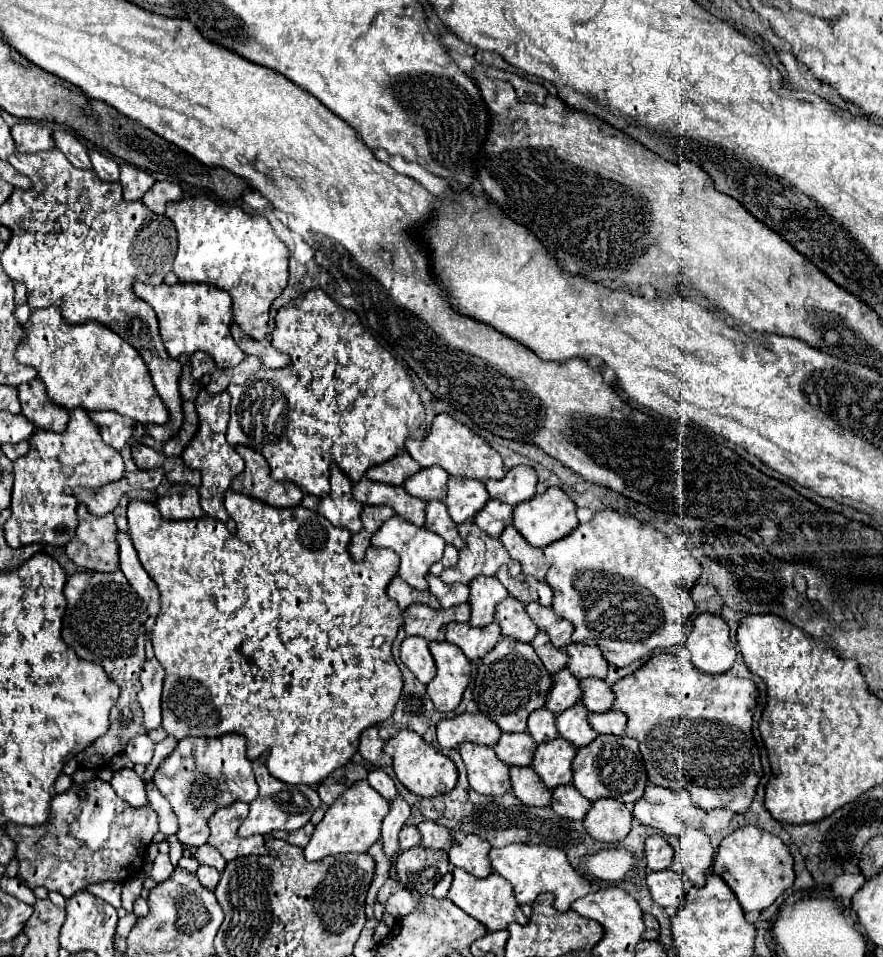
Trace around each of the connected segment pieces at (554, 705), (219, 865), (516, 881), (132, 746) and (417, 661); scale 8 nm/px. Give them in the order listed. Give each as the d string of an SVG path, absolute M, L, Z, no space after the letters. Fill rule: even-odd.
M564 667L554 675L554 685L548 693L546 707L550 711L554 711L554 715L560 715L562 711L566 711L574 703L578 703L580 695L582 695L582 691L580 691L578 679Z
M202 845L198 851L196 851L196 855L194 855L200 863L204 863L204 865L210 865L210 867L216 867L220 873L224 871L224 865L226 865L226 861L224 861L224 857L220 855L220 851L218 849L214 849L214 847L210 847L210 845Z
M516 843L516 845L500 847L500 849L490 849L488 859L492 863L492 869L500 873L506 881L510 881L510 885L514 887L514 897L520 905L532 903L538 897L538 893L548 891L554 895L554 907L558 911L568 911L572 901L590 893L590 883L570 867L566 853L556 847L552 849L548 845Z
M138 735L136 739L132 739L126 745L126 755L130 757L130 761L134 765L148 765L152 761L152 753L154 753L154 743L150 741L148 735Z
M406 637L400 645L400 659L424 685L436 675L434 659L428 651L428 641L422 637Z

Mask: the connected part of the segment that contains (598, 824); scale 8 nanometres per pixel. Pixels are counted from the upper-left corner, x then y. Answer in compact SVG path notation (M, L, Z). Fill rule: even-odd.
M598 799L592 803L584 825L586 831L598 841L618 843L632 829L632 815L628 807L616 799Z

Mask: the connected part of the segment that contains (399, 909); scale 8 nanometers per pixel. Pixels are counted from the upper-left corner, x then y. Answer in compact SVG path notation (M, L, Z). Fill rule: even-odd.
M400 889L396 895L392 895L390 899L388 899L388 903L386 903L386 909L394 915L394 917L404 917L404 915L408 915L410 911L414 911L414 909L418 909L420 907L420 899L418 897L414 897L410 891L406 891L406 889Z

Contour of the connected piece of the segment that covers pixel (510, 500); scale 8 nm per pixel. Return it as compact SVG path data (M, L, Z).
M528 465L512 467L504 479L488 479L486 489L492 499L516 507L522 501L528 501L536 495L538 475Z

